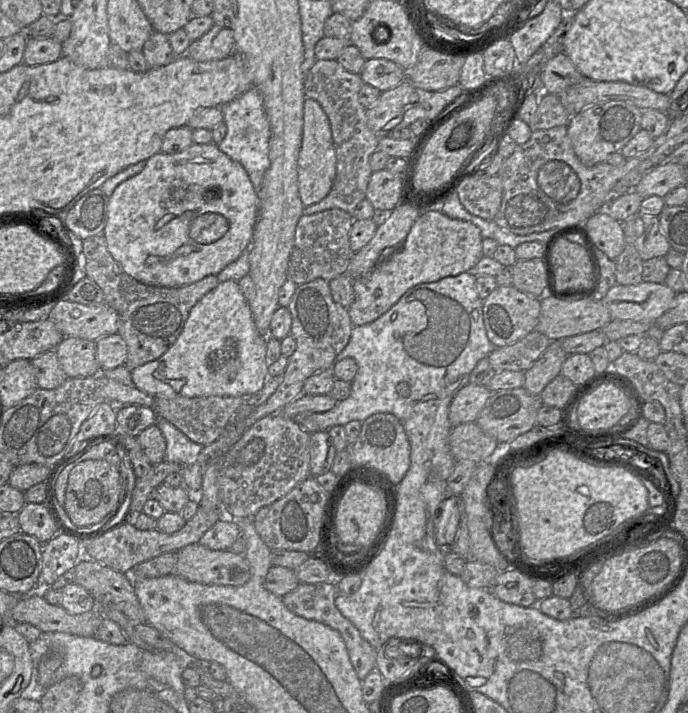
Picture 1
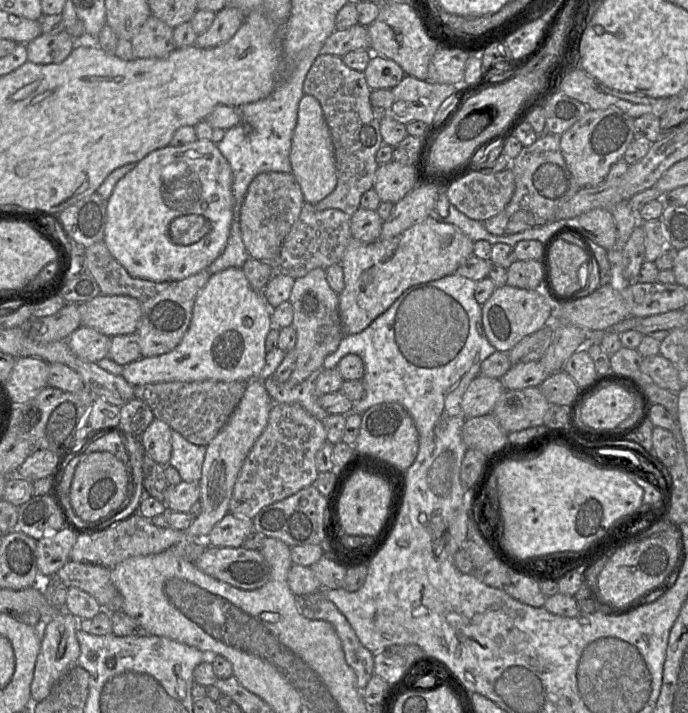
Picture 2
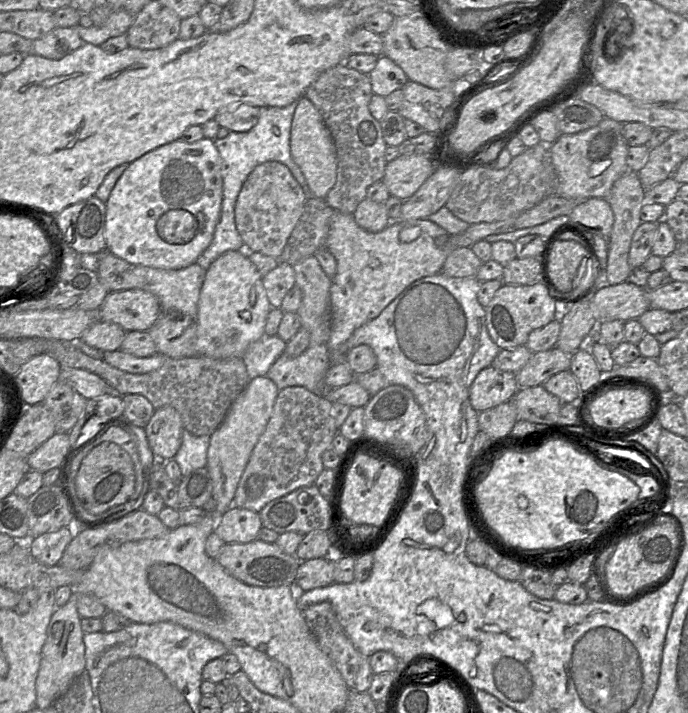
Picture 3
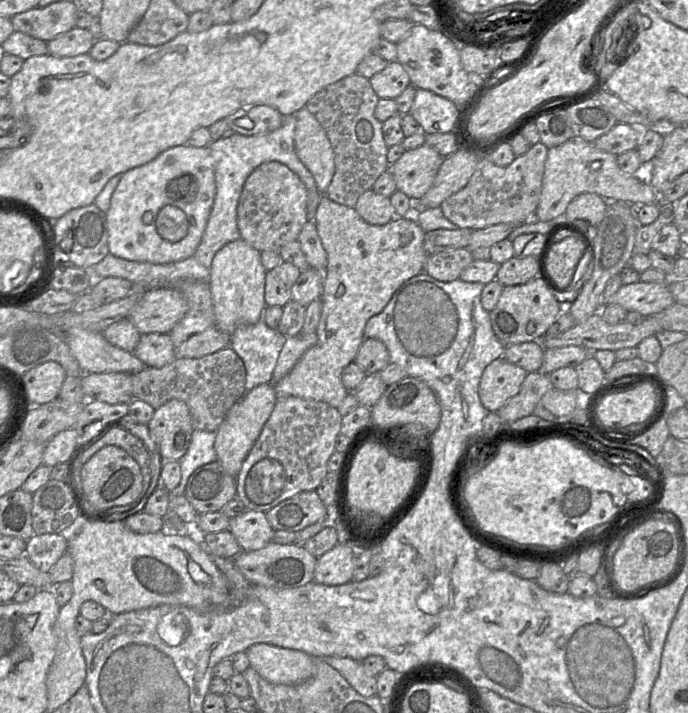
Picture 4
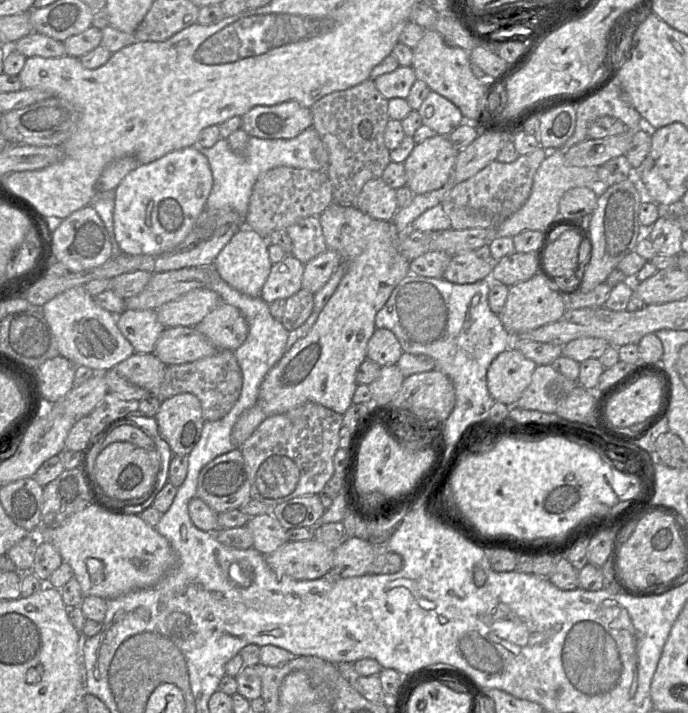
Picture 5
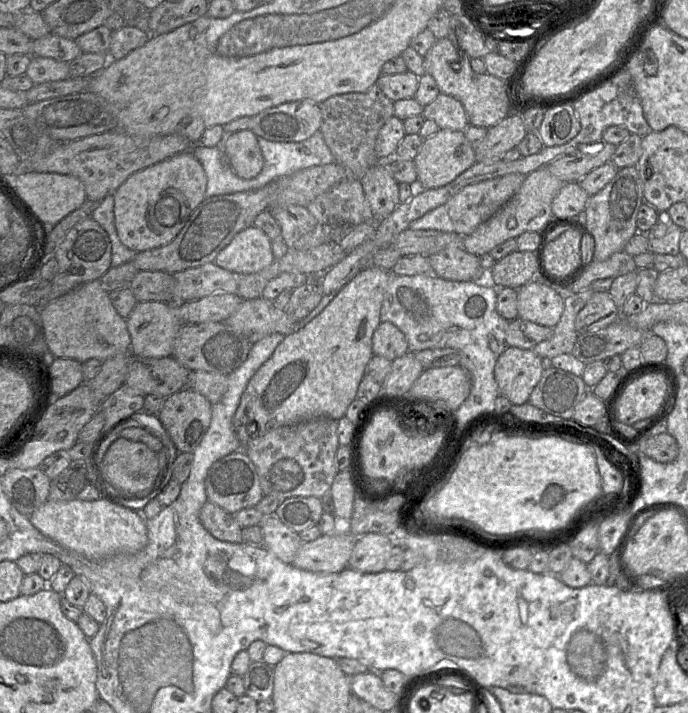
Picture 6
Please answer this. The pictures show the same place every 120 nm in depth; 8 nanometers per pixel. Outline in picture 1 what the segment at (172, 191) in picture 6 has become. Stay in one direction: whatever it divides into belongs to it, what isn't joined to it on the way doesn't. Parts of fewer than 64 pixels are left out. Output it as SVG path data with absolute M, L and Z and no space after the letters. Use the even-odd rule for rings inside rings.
M193 143L184 151L167 154L159 152L151 156L145 167L136 175L120 183L109 197L107 222L103 236L108 251L120 267L137 281L157 287L181 287L197 282L209 275L218 275L226 266L235 262L243 252L248 251L259 214L258 191L254 188L244 167L222 152L214 143Z

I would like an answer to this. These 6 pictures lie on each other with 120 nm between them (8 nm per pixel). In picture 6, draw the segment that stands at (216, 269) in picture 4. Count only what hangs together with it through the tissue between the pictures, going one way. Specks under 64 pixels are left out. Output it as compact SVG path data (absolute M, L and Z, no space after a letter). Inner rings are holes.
M254 225L238 232L222 249L215 263L226 270L240 274L252 274L268 267L275 259L271 239Z

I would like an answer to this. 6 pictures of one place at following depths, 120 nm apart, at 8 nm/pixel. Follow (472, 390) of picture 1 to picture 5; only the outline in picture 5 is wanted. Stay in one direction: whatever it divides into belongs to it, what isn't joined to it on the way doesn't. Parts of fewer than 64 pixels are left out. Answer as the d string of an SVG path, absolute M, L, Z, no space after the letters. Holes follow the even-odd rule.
M509 347L490 364L487 387L496 402L514 406L531 382L537 364L517 348Z

